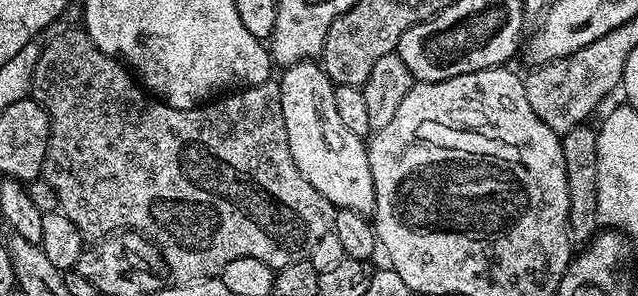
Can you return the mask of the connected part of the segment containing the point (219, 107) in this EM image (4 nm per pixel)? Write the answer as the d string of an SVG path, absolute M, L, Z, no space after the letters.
M77 28L77 30L61 30L49 43L46 41L42 45L41 55L35 64L31 94L49 113L49 147L43 167L43 178L54 189L61 213L66 214L71 224L75 224L75 228L79 228L79 232L89 240L100 240L114 232L125 231L145 235L160 250L164 269L168 273L170 270L177 277L174 279L217 278L221 269L231 264L231 260L239 260L239 256L252 256L254 260L263 260L263 264L278 271L287 264L308 259L315 244L319 244L319 239L334 229L335 207L319 192L315 192L315 188L307 184L303 172L295 168L295 160L291 156L287 140L287 128L283 124L281 88L276 81L246 86L192 110L177 110L174 106L168 106L166 102L147 96L138 79L118 59L103 53L90 40L84 29Z

